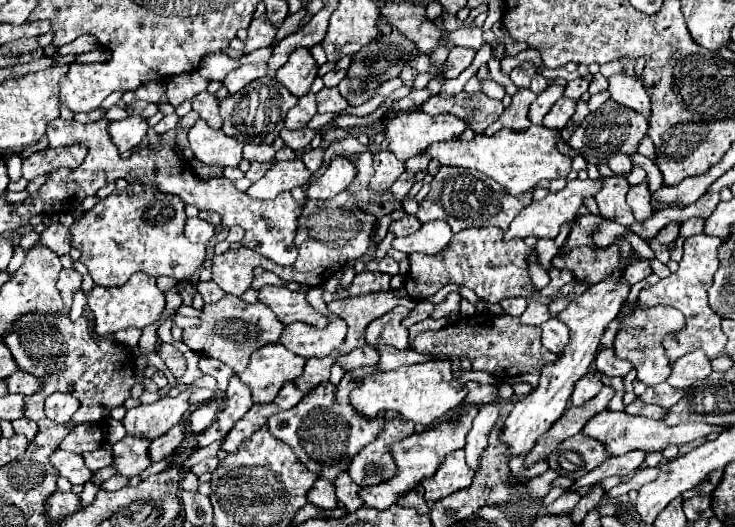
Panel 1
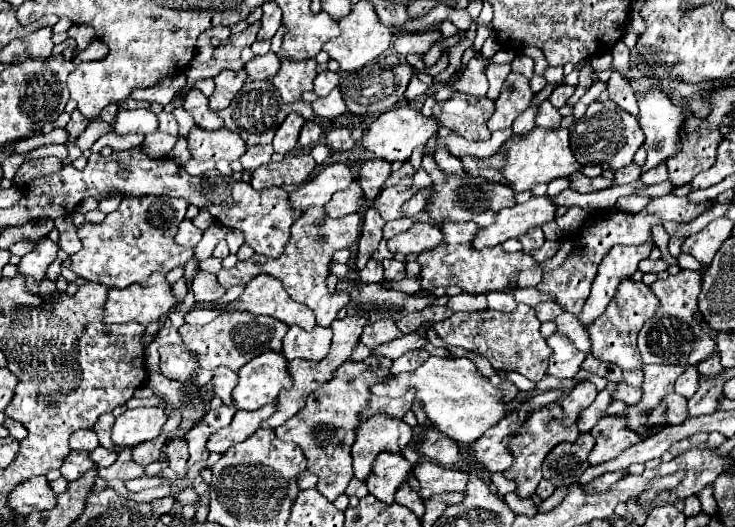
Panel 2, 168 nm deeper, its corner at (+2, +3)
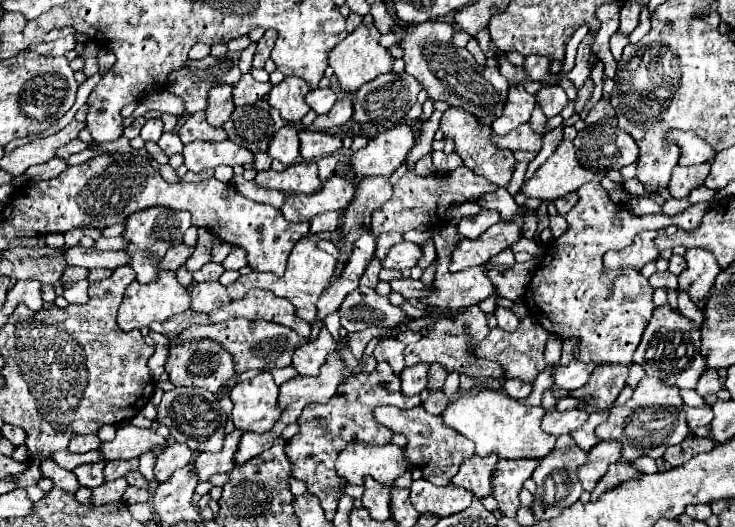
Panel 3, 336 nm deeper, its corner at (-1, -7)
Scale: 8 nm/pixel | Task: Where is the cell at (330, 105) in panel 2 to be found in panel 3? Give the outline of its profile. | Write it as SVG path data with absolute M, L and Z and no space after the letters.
M348 97L338 99L334 103L334 107L326 115L316 117L316 121L312 123L312 127L318 129L318 131L326 131L326 129L332 129L332 127L340 127L340 125L344 125L352 117L352 113L354 113L352 99L348 99Z

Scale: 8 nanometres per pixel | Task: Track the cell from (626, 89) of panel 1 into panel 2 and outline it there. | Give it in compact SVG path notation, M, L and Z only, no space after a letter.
M653 89L643 97L639 97L639 125L645 131L643 149L647 151L647 161L641 167L641 173L653 169L655 165L665 161L667 157L673 157L679 151L679 131L681 131L683 119L685 115L681 113L681 109L663 91Z

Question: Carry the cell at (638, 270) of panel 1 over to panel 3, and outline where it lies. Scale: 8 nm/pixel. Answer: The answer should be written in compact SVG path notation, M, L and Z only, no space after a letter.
M656 271L648 281L654 289L666 289L666 291L676 291L678 289L678 277L672 275L670 271L664 271L664 273Z

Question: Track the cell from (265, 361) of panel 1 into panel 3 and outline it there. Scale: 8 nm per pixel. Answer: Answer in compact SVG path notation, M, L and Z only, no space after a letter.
M268 371L258 373L248 383L238 383L230 391L230 399L234 403L230 419L240 431L270 431L280 415L278 385Z

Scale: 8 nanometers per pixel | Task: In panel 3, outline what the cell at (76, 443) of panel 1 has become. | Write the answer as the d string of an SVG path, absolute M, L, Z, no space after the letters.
M76 435L74 439L70 439L68 451L70 453L88 453L100 447L100 439L98 435Z

